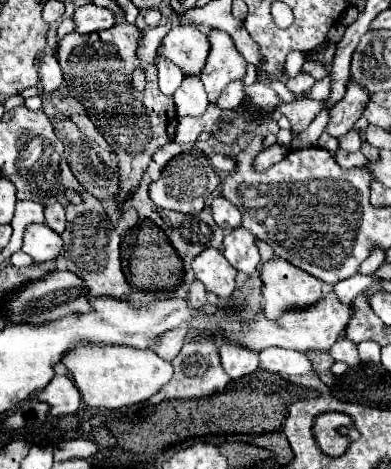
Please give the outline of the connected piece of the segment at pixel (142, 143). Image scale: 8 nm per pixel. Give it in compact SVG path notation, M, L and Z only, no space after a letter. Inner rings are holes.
M120 22L102 32L70 32L58 42L58 62L62 66L70 94L86 108L90 120L96 122L96 128L118 158L118 208L124 208L128 198L138 188L138 182L146 172L152 154L160 146L174 140L178 120L174 98L158 90L156 66L144 66L142 60L136 58L140 40L142 30L136 24ZM140 66L146 74L144 90L136 90L132 82L132 74Z

